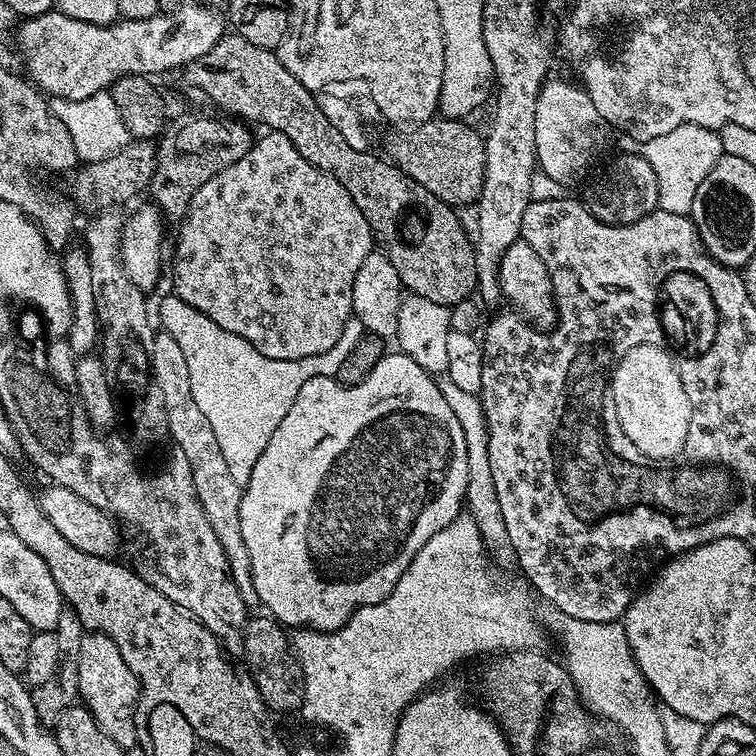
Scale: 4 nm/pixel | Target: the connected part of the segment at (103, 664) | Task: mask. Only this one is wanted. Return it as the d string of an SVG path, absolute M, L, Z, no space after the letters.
M86 632L83 636L78 652L78 688L81 703L104 733L122 749L137 747L135 711L140 687L123 661L118 646L104 633Z

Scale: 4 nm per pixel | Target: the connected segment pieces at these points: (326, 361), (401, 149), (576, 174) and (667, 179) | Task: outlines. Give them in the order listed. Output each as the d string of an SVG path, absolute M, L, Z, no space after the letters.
M175 294L160 300L159 327L178 342L186 358L186 371L190 374L190 394L194 402L198 402L198 410L206 414L210 430L214 430L218 450L222 450L230 476L241 486L247 484L254 463L261 457L262 450L266 450L270 434L278 430L278 422L282 422L290 406L294 406L298 390L302 390L310 378L335 377L342 359L365 332L356 317L352 317L343 326L342 335L334 346L322 354L297 360L266 358L254 350L250 342L222 330L210 322L206 314L194 310L194 306L182 302Z
M433 118L427 120L424 124L415 125L413 130L408 132L396 145L392 148L392 156L390 155L391 163L395 164L397 168L402 169L414 182L418 182L418 186L426 186L426 190L430 190L430 194L434 194L434 198L438 198L442 202L453 206L461 206L460 204L468 204L468 206L475 205L480 198L480 191L482 190L482 182L484 181L484 171L486 170L486 150L484 149L484 136L481 133L476 133L474 129L468 125L464 120L450 120L447 118Z
M555 78L545 81L535 104L535 152L539 169L556 184L570 186L582 177L601 154L610 135L602 114L594 107L587 91Z
M683 124L678 126L678 130L670 130L670 134L643 141L642 155L650 162L658 182L659 211L686 216L694 206L694 194L698 194L702 178L714 170L721 156L725 155L725 150L719 131Z

